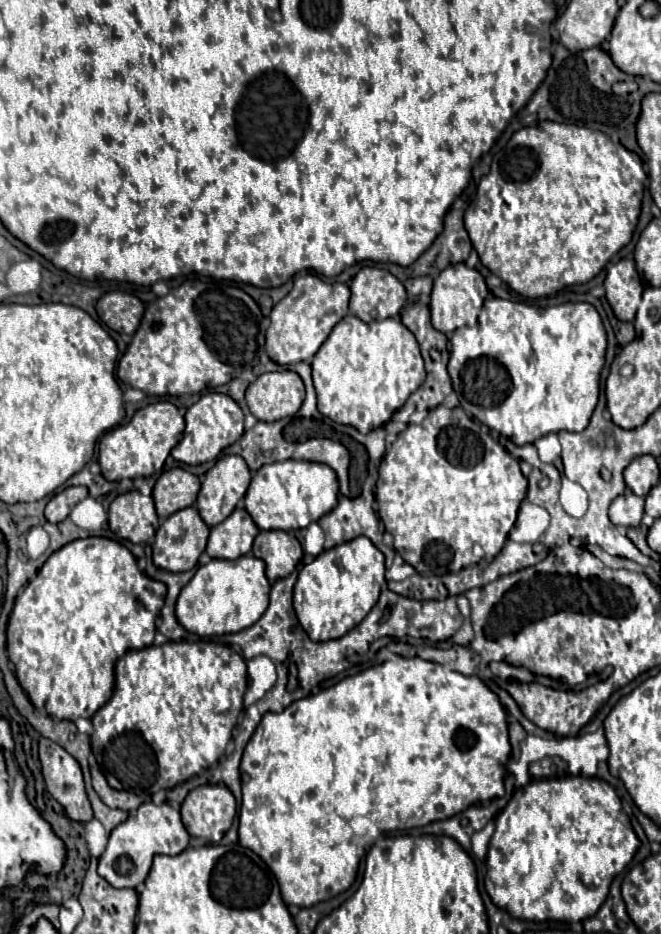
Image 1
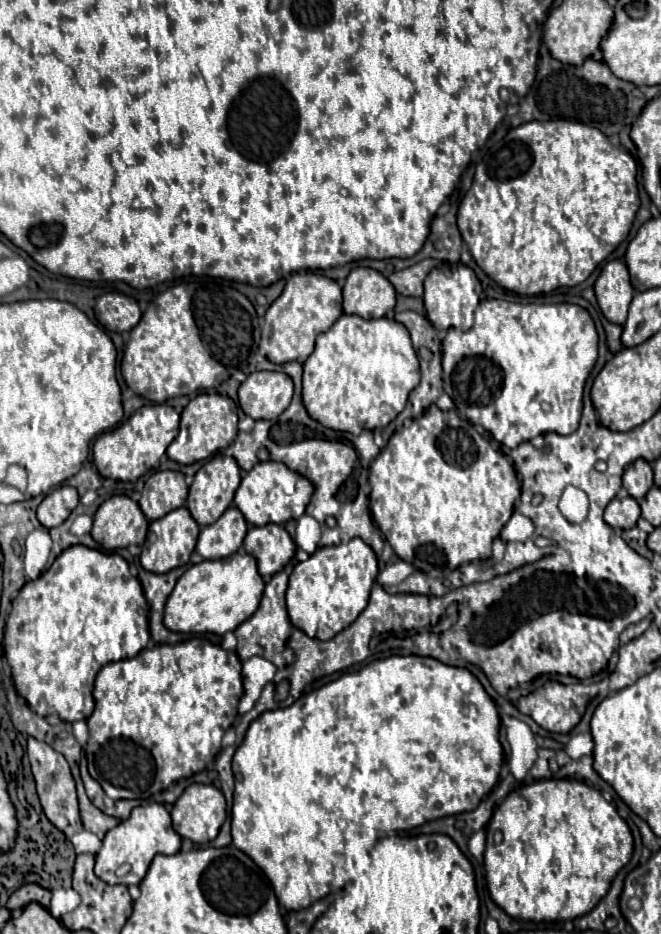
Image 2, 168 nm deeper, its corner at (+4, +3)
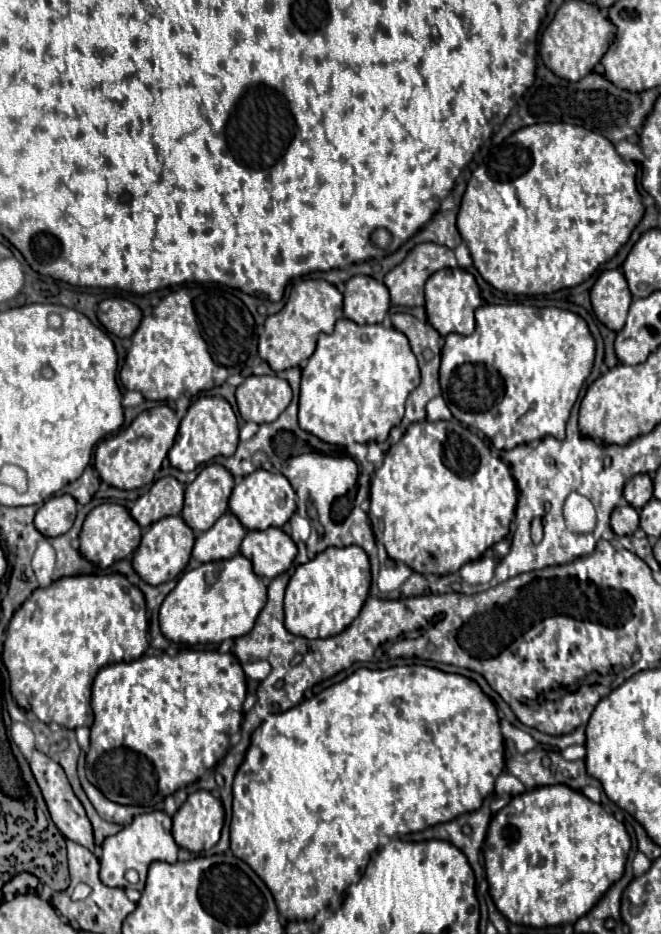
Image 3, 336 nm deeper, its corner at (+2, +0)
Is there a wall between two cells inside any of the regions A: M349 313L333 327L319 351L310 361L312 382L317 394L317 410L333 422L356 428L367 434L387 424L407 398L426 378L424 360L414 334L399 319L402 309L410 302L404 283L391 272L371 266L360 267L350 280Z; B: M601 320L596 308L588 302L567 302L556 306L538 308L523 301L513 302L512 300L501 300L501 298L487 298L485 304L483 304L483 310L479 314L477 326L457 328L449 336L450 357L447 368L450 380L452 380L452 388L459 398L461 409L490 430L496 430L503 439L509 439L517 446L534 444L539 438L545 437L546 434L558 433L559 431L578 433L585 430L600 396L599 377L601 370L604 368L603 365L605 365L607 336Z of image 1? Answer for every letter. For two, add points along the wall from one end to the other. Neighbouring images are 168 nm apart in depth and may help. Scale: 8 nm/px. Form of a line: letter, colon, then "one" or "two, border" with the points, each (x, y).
A: two, border (349, 313), (367, 322), (375, 318), (394, 316), (398, 318)
B: one

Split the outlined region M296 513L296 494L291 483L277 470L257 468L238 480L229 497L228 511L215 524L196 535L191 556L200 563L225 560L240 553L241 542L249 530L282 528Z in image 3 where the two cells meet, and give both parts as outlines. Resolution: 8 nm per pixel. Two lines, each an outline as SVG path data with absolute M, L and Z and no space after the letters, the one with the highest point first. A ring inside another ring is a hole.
M257 468L238 480L229 497L228 511L239 518L247 531L267 530L271 527L282 528L291 515L296 513L296 494L291 483L277 470Z
M226 511L215 524L196 535L191 556L200 563L225 560L240 553L247 530L235 514Z

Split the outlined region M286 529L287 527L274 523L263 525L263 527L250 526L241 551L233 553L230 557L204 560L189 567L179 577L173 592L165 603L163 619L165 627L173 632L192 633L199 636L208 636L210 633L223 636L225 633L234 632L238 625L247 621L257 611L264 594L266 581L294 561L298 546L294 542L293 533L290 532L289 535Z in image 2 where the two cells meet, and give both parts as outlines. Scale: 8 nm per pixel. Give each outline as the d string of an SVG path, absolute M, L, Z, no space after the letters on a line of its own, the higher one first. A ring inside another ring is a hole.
M274 523L263 525L263 527L250 526L247 536L242 545L242 551L252 555L257 560L258 571L265 581L272 578L275 573L282 571L284 567L294 561L296 554L296 543L294 542L293 533L285 531L287 527L276 525Z
M241 550L223 559L204 560L179 577L165 603L163 624L173 632L223 636L251 618L261 604L265 587L257 560L247 552Z

